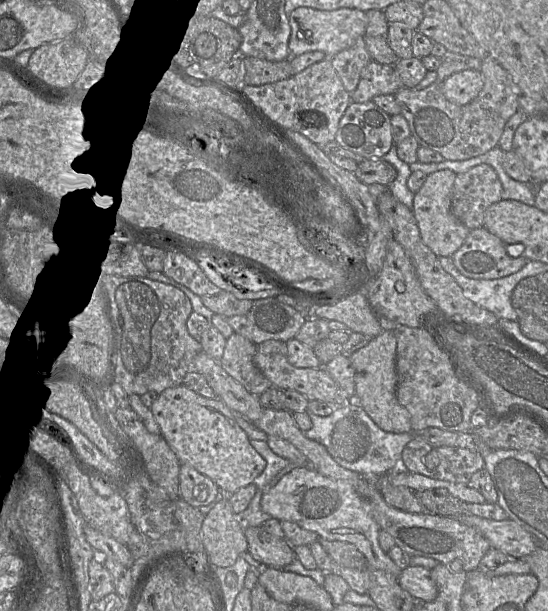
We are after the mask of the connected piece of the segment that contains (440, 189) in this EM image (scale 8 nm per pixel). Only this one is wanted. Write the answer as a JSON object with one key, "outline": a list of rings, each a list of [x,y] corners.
{"outline":[[[448,169],[439,170],[426,177],[423,186],[414,195],[413,213],[423,242],[438,257],[452,257],[462,246],[470,229],[459,221],[451,211],[452,189],[456,174]]]}

